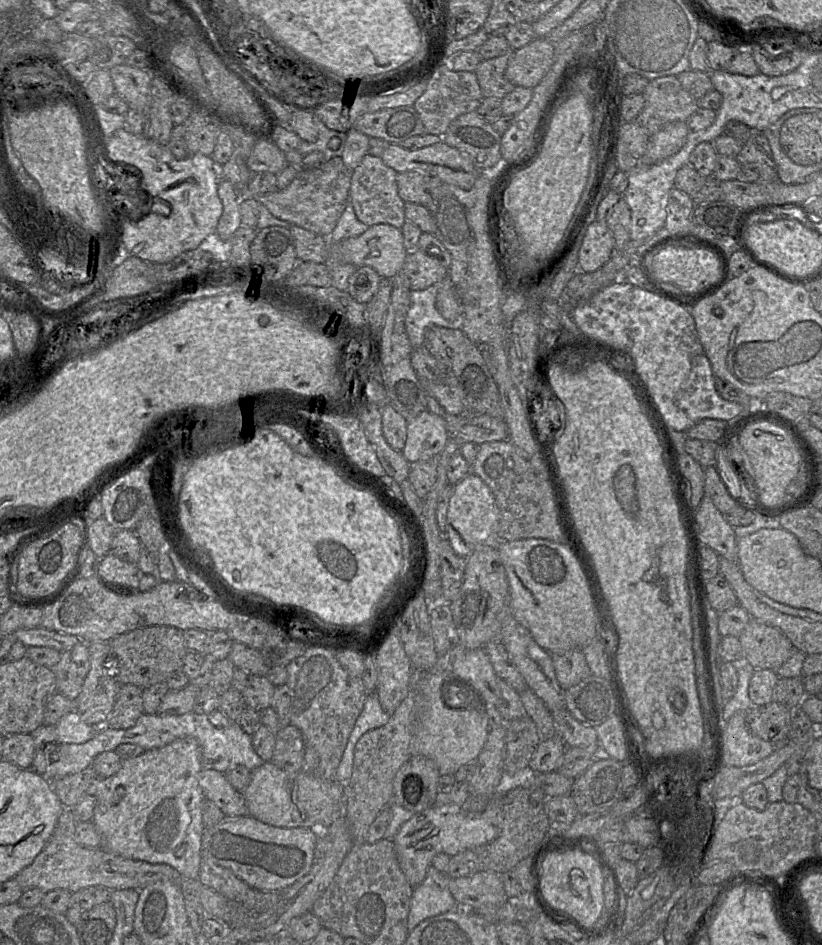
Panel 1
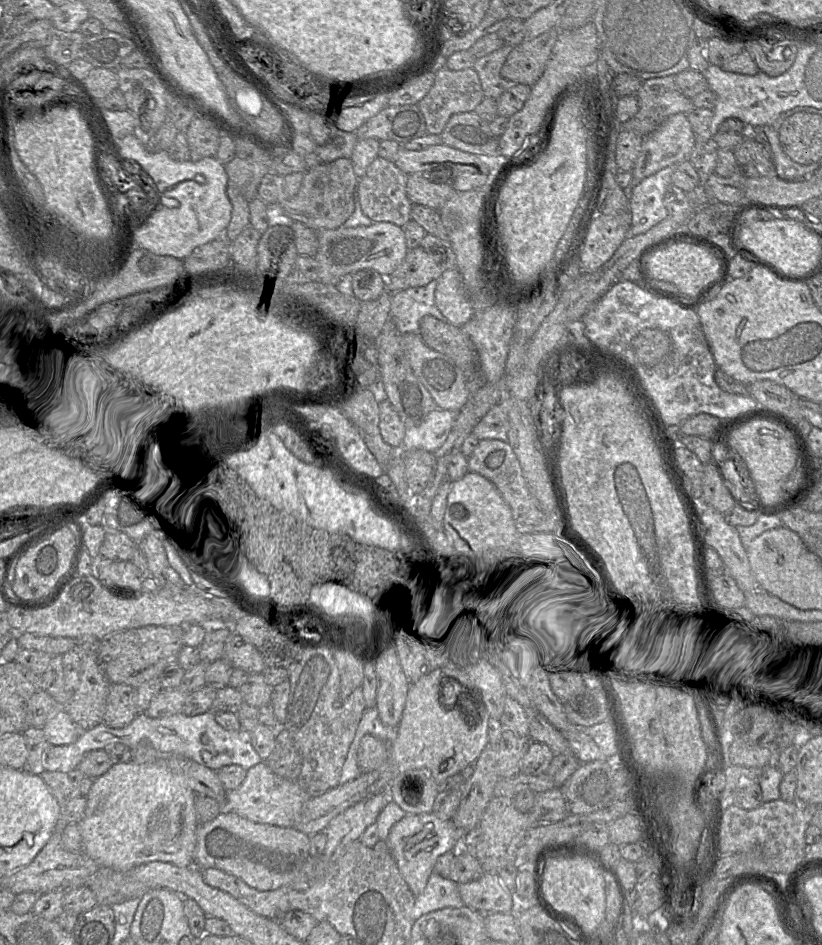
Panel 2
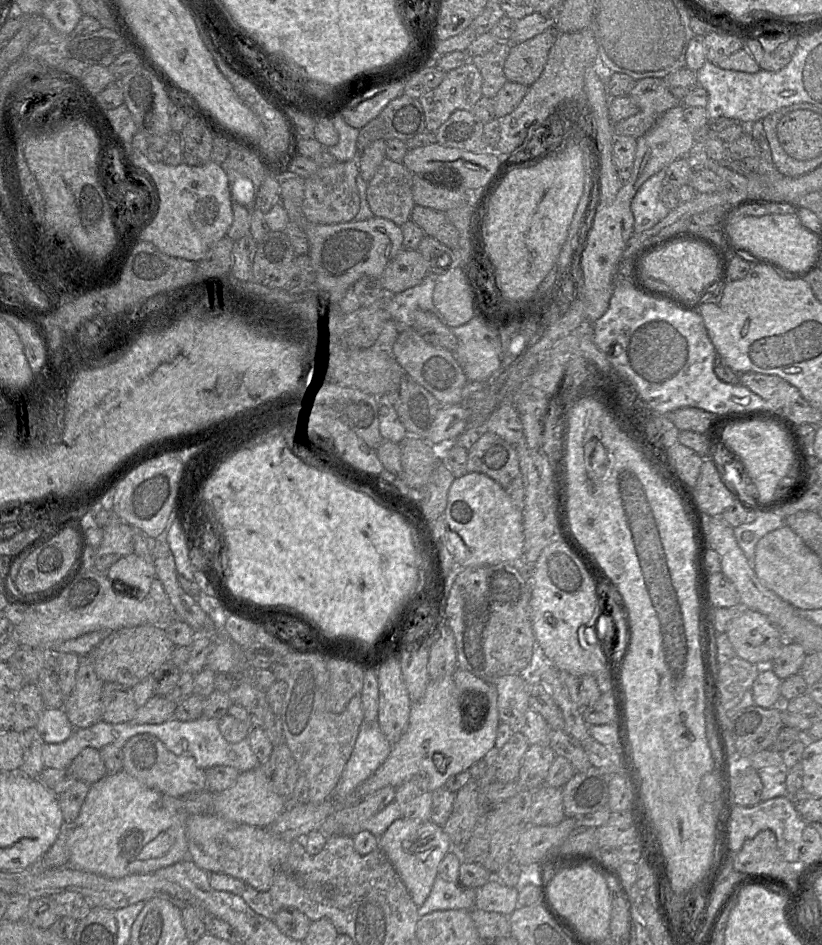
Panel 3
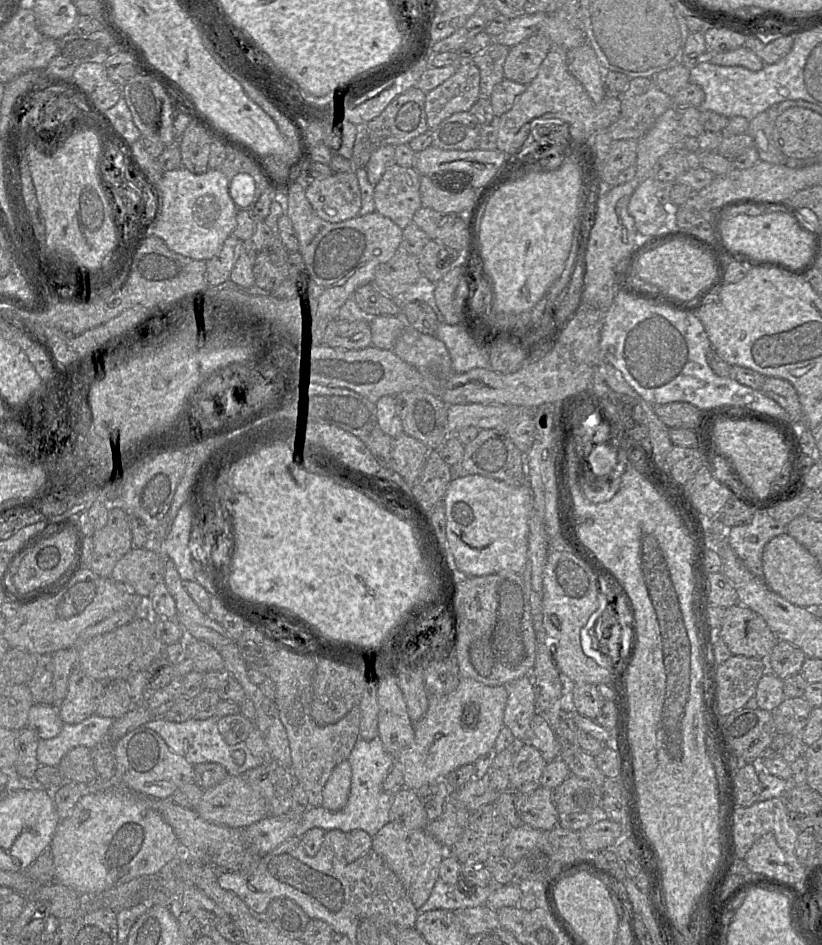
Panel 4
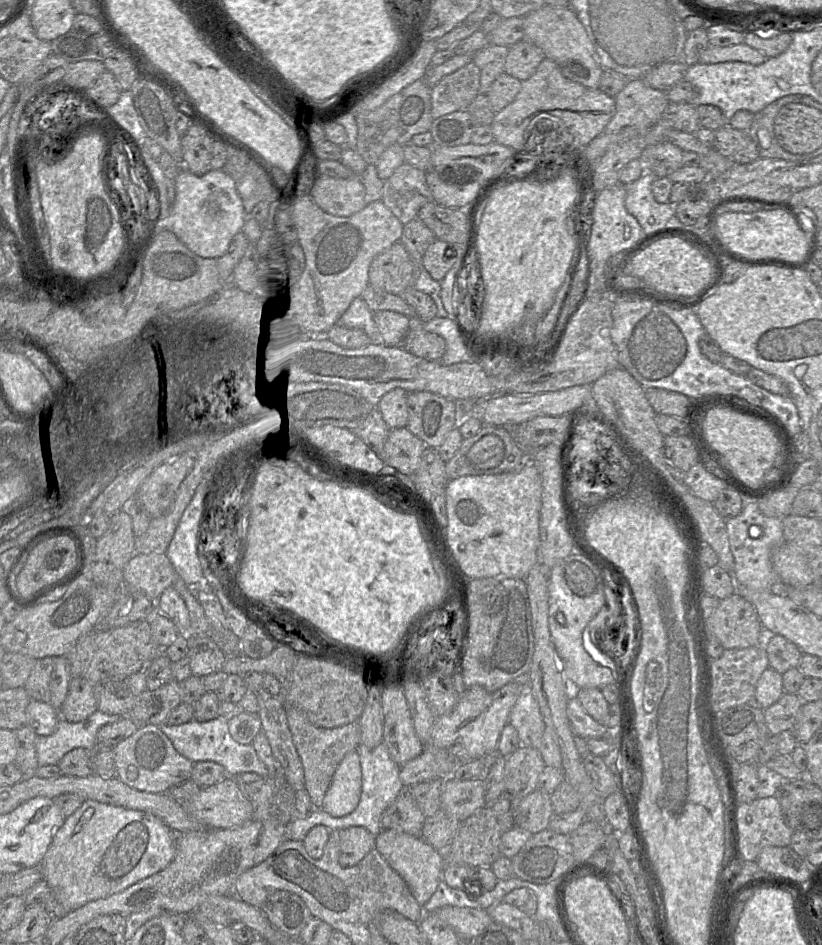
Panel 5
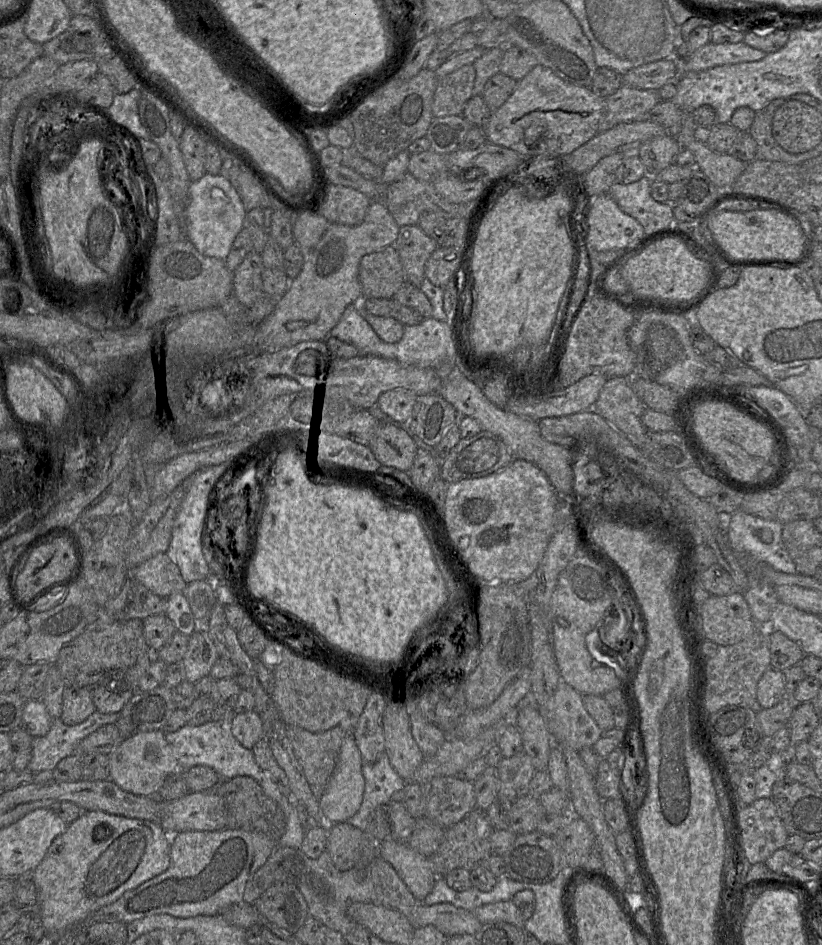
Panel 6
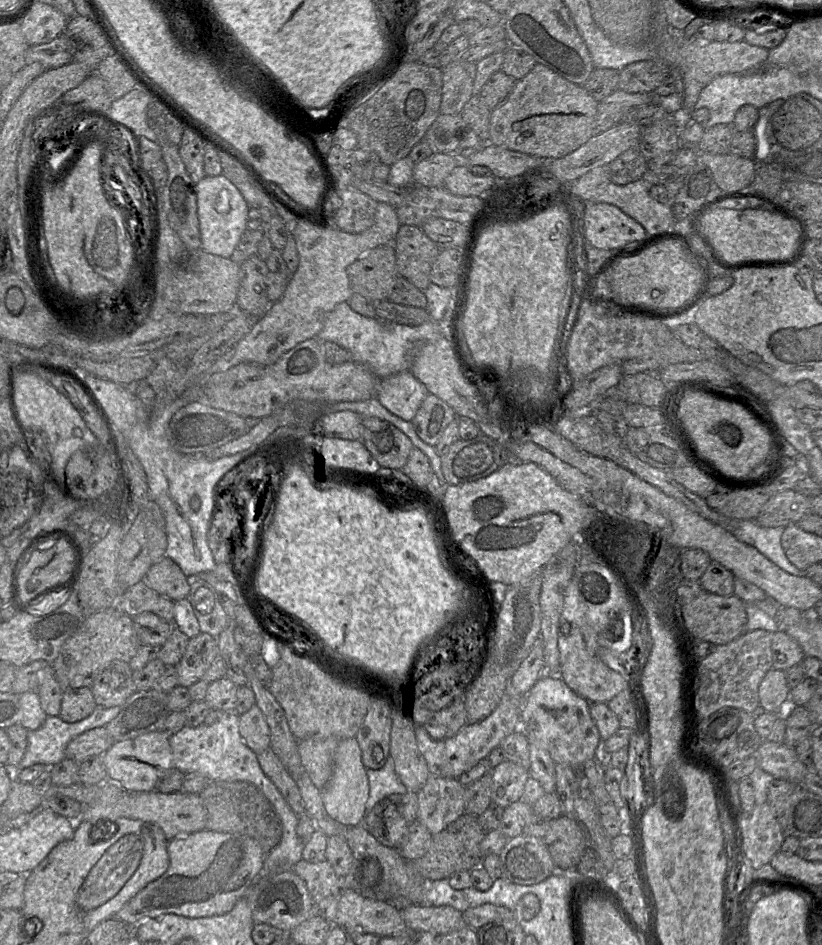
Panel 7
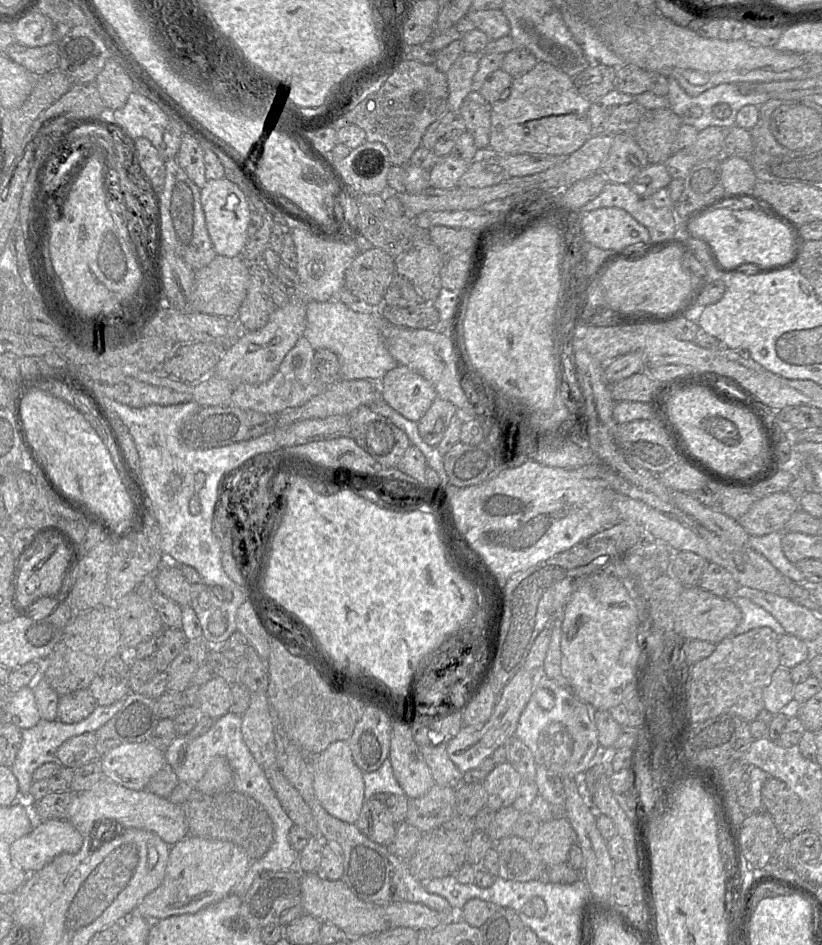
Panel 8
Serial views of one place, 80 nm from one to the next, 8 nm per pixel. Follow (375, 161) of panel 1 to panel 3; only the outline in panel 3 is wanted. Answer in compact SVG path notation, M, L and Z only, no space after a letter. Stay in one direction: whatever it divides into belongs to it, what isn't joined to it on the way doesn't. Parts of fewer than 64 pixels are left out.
M387 157L367 185L367 201L374 216L402 226L411 219L415 206L412 196L414 174L401 162Z

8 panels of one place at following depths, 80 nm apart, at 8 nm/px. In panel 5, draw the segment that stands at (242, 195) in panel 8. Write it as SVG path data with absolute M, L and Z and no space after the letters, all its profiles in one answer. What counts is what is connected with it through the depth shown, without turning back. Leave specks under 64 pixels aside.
M186 168L180 169L174 178L176 198L168 217L168 229L196 255L203 258L218 259L228 250L233 237L242 232L244 223L251 219L251 213L246 214L241 199L236 191L233 179L223 170L210 170L202 176L191 173Z

